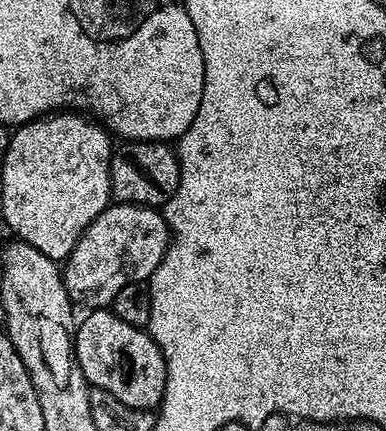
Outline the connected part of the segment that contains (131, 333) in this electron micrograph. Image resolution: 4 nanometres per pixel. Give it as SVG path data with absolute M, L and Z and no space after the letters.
M108 308L94 309L84 315L75 329L73 352L86 381L92 388L111 391L127 407L156 410L165 394L167 367L152 337L145 329L123 323Z

